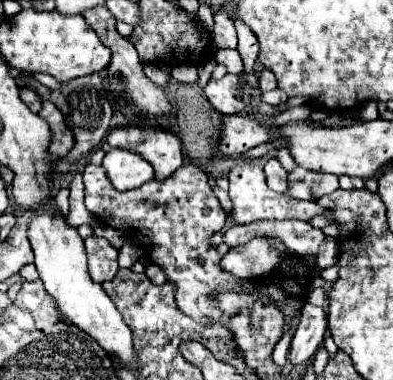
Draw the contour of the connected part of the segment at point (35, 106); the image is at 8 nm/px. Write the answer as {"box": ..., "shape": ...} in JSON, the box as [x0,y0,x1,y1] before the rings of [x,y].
{"box":[21,89,41,113],"shape":[[[21,89],[21,101],[33,111],[33,113],[39,113],[39,109],[41,109],[41,99],[39,99],[39,95],[35,93],[35,91],[31,91],[31,89]]]}

